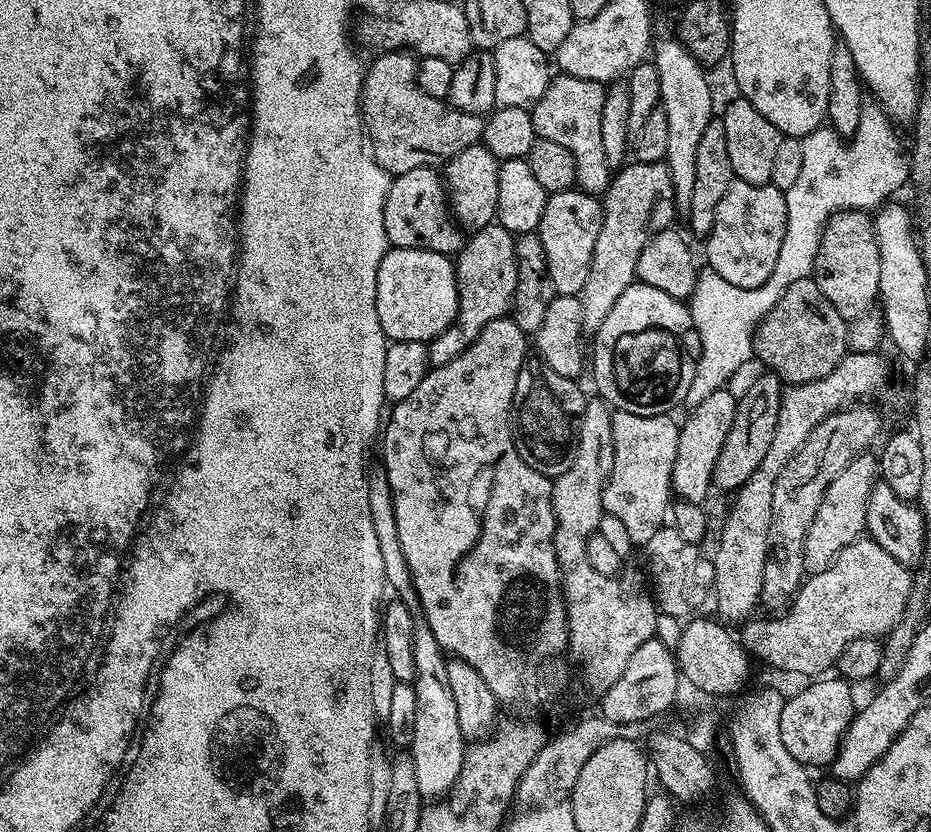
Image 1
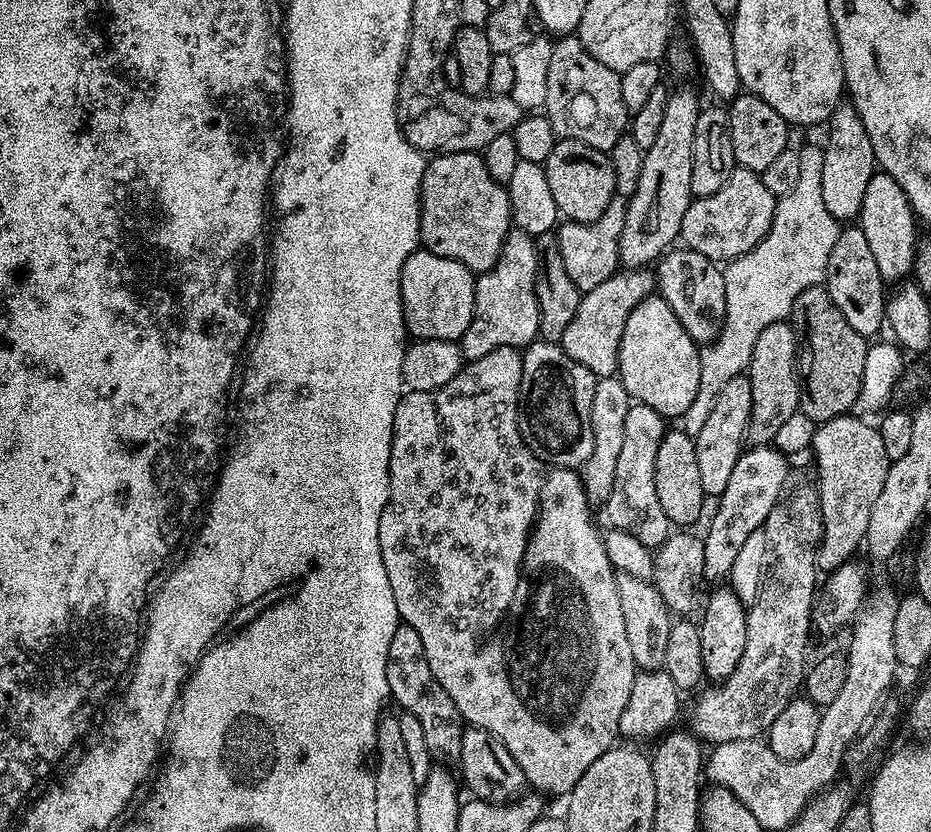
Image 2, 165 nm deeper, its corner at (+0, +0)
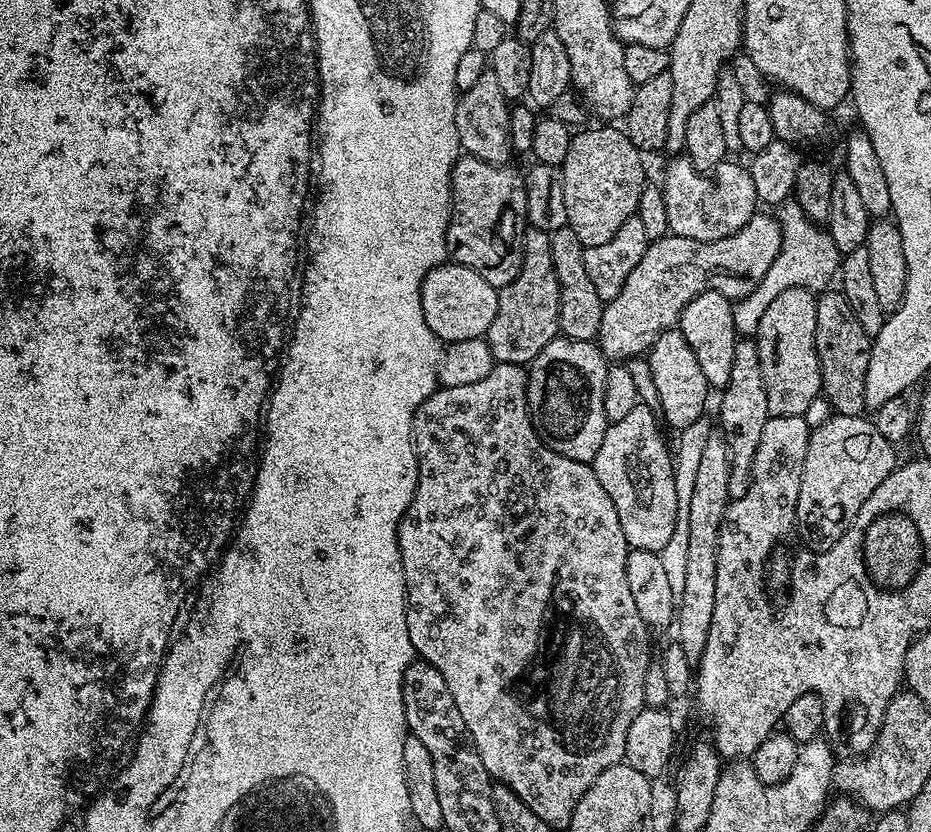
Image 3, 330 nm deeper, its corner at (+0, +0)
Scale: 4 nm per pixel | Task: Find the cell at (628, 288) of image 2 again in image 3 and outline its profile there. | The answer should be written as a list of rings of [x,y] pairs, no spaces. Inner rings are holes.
[[[763,214],[752,216],[750,222],[742,226],[742,230],[710,242],[671,234],[661,240],[651,241],[646,254],[642,254],[642,262],[638,262],[638,266],[634,266],[634,271],[630,273],[630,278],[626,278],[622,294],[605,303],[598,337],[601,356],[609,362],[627,362],[635,356],[644,356],[661,332],[677,327],[682,310],[699,292],[717,292],[733,302],[750,295],[758,286],[758,282],[766,278],[766,270],[774,266],[774,258],[778,258],[781,246],[782,230],[779,219],[775,215],[763,216]]]

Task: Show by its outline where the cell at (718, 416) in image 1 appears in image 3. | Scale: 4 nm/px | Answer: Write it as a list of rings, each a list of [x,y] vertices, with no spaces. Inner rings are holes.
[[[737,339],[734,346],[734,366],[730,369],[730,382],[719,393],[719,396],[720,424],[718,420],[718,428],[730,450],[730,501],[733,501],[742,498],[742,494],[750,490],[754,454],[758,454],[758,442],[762,442],[762,426],[766,426],[769,417],[766,406],[766,382],[762,382],[762,362],[758,362],[758,346],[755,339]]]

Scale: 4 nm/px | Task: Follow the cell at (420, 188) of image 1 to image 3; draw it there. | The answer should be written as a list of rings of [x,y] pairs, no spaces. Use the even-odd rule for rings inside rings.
[[[467,154],[461,155],[457,159],[456,165],[452,167],[452,214],[448,217],[448,233],[446,234],[448,255],[455,263],[482,274],[482,278],[486,278],[486,282],[490,282],[490,286],[494,286],[497,290],[505,288],[510,282],[514,282],[514,278],[518,278],[518,270],[522,270],[522,262],[524,261],[524,229],[527,224],[526,186],[524,185],[523,175],[519,171],[516,173],[512,166],[482,162],[478,158]]]

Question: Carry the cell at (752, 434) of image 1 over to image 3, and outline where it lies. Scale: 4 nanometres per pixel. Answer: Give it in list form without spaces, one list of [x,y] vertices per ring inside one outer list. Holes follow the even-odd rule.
[[[807,288],[782,290],[762,314],[755,334],[758,362],[762,362],[762,382],[766,382],[769,416],[807,417],[812,403],[822,396],[822,370],[816,353],[816,296]]]

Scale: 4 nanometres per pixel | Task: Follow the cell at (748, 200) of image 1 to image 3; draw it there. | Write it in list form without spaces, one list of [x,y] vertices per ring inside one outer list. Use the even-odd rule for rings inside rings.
[[[680,154],[669,162],[662,187],[668,231],[674,236],[702,242],[726,238],[742,230],[742,226],[746,226],[746,222],[750,222],[750,218],[758,212],[754,178],[750,178],[743,163],[725,162],[715,169],[714,174],[705,174],[692,167],[687,155]]]

